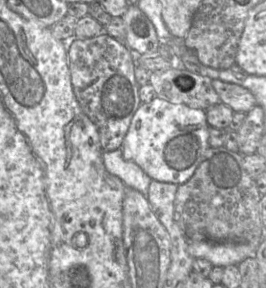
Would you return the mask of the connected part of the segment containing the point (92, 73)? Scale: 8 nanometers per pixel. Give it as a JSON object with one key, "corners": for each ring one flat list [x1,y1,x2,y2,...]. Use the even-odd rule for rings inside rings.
{"corners":[[105,32,90,38,72,38,67,43,67,60,73,90,82,111,97,127,103,151,120,149,129,129,133,115,141,104,139,88,135,79,135,62,129,48]]}

